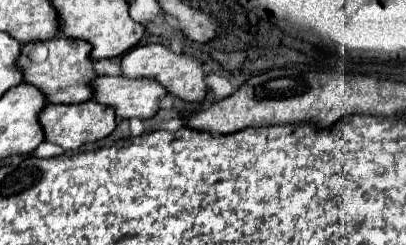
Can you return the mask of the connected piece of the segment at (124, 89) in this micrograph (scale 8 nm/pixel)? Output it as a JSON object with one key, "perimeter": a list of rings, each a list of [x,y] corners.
{"perimeter":[[[99,76],[99,80],[95,80],[95,100],[105,106],[113,106],[119,118],[151,118],[159,110],[163,96],[167,96],[167,88],[151,78],[135,80],[125,76]]]}

